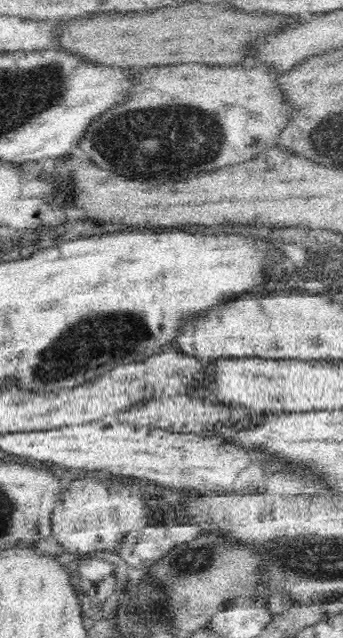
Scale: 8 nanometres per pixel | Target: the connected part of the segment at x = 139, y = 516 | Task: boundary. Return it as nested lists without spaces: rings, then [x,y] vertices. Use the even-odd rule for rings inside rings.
[[[73,478],[63,493],[63,503],[55,509],[52,518],[52,536],[69,554],[94,553],[108,551],[119,554],[119,545],[127,533],[152,525],[150,505],[144,501],[139,480],[134,483],[110,481],[110,479]]]

